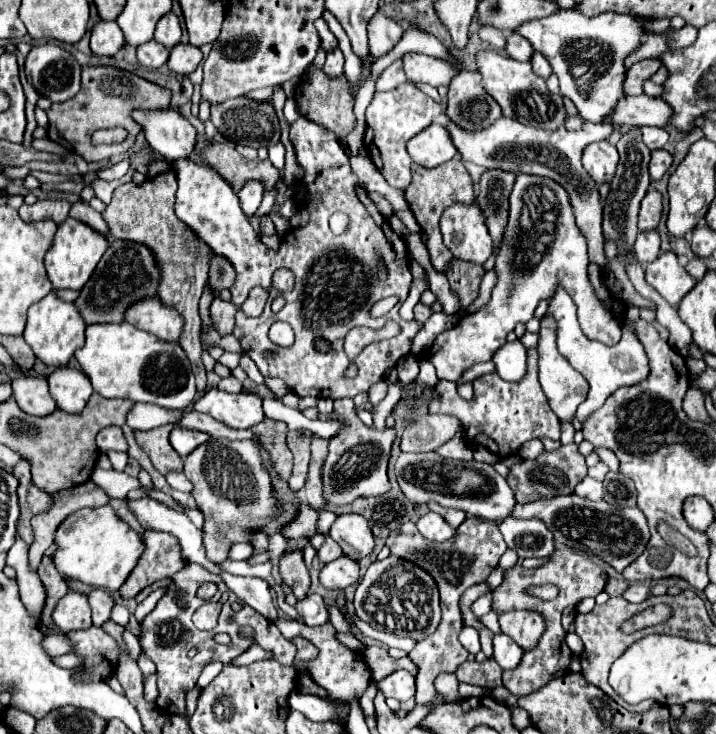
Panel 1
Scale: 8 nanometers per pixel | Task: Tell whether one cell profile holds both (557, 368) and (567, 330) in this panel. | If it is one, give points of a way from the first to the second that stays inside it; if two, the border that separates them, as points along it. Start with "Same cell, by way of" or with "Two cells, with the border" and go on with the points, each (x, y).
Two cells, with the border (543, 318), (551, 317), (551, 319), (556, 321), (558, 352), (563, 356), (563, 359), (566, 359), (584, 376), (589, 384), (588, 394)

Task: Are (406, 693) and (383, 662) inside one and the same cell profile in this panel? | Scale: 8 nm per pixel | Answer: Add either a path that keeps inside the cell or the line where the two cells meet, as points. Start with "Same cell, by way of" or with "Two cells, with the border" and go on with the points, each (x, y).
Two cells, with the border (376, 681), (383, 680), (392, 672), (401, 669), (408, 670), (415, 677)

